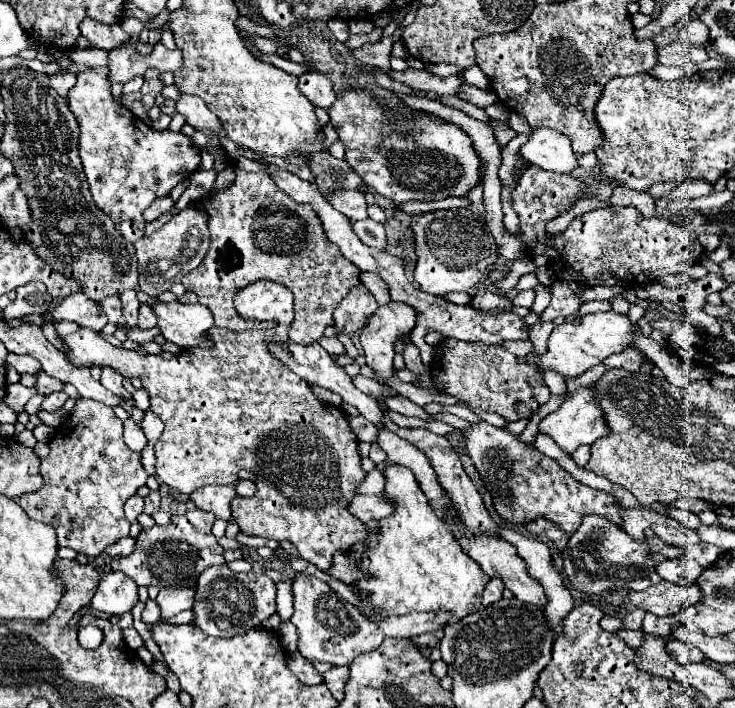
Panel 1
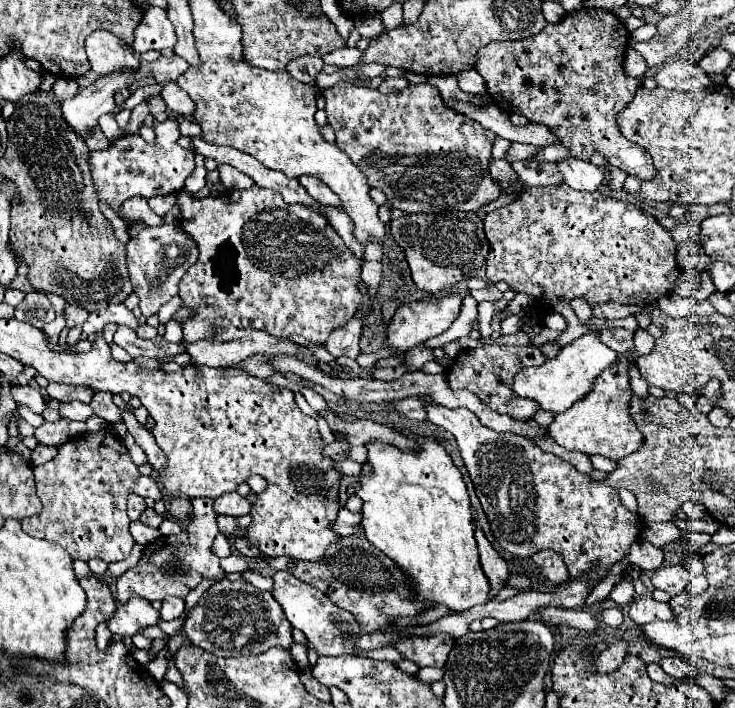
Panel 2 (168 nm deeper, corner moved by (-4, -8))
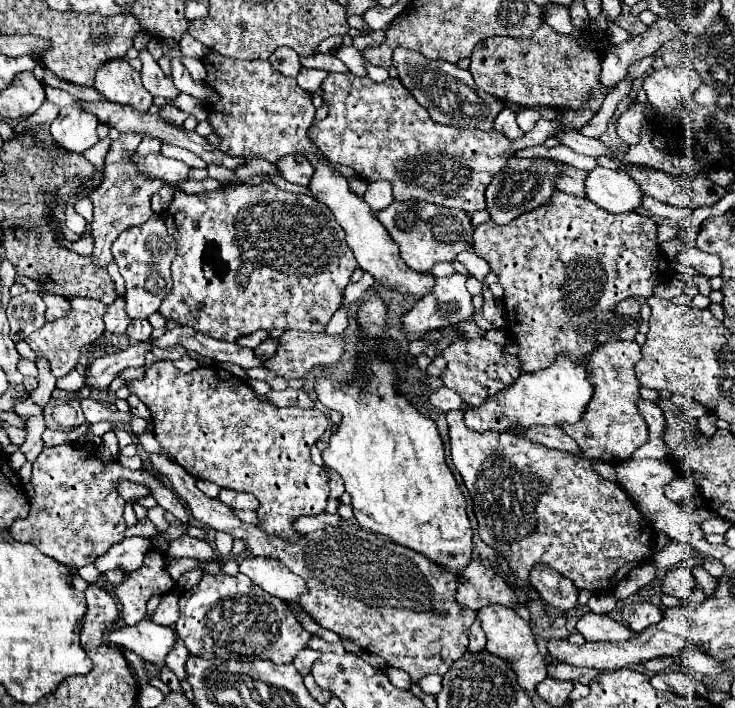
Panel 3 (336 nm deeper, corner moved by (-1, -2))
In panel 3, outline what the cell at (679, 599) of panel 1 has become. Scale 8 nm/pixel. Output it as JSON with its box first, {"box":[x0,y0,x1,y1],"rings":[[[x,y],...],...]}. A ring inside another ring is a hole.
{"box":[622,598,662,630],"rings":[[[628,598],[622,608],[622,618],[628,624],[630,630],[644,630],[650,624],[656,624],[662,620],[662,612],[656,604],[640,598]]]}

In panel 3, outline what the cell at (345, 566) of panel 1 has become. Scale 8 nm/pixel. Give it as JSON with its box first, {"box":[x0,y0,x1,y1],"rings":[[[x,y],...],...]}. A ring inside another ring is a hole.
{"box":[148,452,476,682],"rings":[[[162,452],[148,454],[148,460],[154,472],[166,478],[178,492],[180,500],[200,524],[242,540],[250,556],[280,560],[294,574],[302,576],[310,592],[300,598],[300,604],[322,628],[382,656],[390,666],[406,670],[412,682],[428,674],[444,676],[452,662],[466,652],[468,628],[476,620],[476,612],[454,602],[458,578],[442,570],[442,566],[388,538],[382,540],[382,536],[354,522],[316,530],[298,542],[286,544],[276,536],[264,534],[258,526],[238,520],[234,510],[220,500],[204,496],[196,488],[194,476]]]}

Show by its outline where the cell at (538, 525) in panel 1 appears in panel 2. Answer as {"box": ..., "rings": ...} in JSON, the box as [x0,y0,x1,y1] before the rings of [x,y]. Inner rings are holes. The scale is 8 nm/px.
{"box":[533,550,569,584],"rings":[[[541,550],[533,556],[533,562],[537,564],[537,568],[541,570],[541,574],[551,582],[551,584],[565,584],[569,582],[569,574],[565,570],[565,564],[561,562],[561,558],[557,558],[557,554],[553,554],[551,550]]]}

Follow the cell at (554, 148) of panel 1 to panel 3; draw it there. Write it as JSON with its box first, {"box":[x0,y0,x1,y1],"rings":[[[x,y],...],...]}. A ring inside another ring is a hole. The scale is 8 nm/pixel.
{"box":[584,166,642,212],"rings":[[[596,166],[584,178],[586,196],[604,210],[632,212],[642,204],[638,184],[624,170],[610,170]]]}

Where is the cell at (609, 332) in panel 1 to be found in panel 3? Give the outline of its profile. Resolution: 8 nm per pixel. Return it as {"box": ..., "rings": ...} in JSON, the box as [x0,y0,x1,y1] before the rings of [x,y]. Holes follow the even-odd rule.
{"box":[466,354,594,432],"rings":[[[560,354],[558,362],[554,362],[550,368],[538,372],[526,372],[518,380],[514,380],[514,384],[506,386],[502,392],[490,396],[484,406],[468,408],[466,426],[476,432],[484,430],[512,432],[536,424],[542,426],[558,426],[560,422],[574,424],[584,414],[586,404],[592,398],[592,392],[594,384],[590,380],[588,360],[586,358],[574,360],[566,354]]]}

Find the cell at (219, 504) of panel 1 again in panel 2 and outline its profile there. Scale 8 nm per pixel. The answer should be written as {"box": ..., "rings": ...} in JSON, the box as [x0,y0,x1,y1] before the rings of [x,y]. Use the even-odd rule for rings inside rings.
{"box":[215,492,251,516],"rings":[[[231,492],[231,494],[223,494],[221,498],[215,500],[215,512],[217,514],[229,514],[229,516],[245,516],[249,514],[251,510],[251,502],[237,494],[237,492]]]}

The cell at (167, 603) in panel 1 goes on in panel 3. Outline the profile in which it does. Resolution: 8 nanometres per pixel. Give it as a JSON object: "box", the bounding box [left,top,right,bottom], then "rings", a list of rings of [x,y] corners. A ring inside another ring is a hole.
{"box":[152,592,180,626],"rings":[[[176,592],[164,594],[152,620],[158,624],[164,624],[164,626],[174,626],[178,620],[178,600],[180,600],[180,596]]]}

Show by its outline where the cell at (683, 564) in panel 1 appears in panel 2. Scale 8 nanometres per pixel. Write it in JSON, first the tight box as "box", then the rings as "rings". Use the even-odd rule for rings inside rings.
{"box":[651,564,691,596],"rings":[[[677,564],[677,566],[667,566],[667,568],[655,570],[651,576],[651,582],[655,588],[659,588],[671,596],[677,596],[689,586],[691,574],[683,564]]]}

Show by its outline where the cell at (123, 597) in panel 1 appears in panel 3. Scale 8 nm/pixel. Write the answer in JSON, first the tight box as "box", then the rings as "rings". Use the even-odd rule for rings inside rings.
{"box":[108,618,176,668],"rings":[[[150,618],[140,620],[134,626],[122,626],[116,628],[108,640],[112,644],[120,644],[134,654],[138,654],[144,660],[150,660],[158,668],[164,666],[164,656],[172,648],[176,634],[172,628],[162,628],[160,624],[154,624]]]}

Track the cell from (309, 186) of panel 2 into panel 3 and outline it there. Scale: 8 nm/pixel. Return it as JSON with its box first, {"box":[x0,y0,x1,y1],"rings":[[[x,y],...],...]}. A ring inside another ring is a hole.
{"box":[276,156,314,186],"rings":[[[284,156],[282,160],[278,160],[276,166],[286,180],[290,180],[294,184],[300,184],[300,186],[310,184],[314,168],[306,158],[302,158],[302,156]]]}

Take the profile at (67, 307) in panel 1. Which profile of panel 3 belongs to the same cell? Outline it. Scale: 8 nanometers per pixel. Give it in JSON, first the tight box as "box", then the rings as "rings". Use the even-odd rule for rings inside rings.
{"box":[44,296,70,320],"rings":[[[44,296],[44,302],[48,306],[46,310],[46,320],[58,320],[60,316],[66,316],[70,312],[70,300],[64,296]]]}

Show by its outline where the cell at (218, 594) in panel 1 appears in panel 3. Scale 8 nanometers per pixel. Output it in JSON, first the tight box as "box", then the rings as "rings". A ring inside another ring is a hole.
{"box":[176,574,310,664],"rings":[[[204,574],[198,586],[180,596],[176,632],[194,656],[228,660],[238,654],[246,658],[268,658],[276,664],[292,662],[298,650],[306,648],[310,640],[310,634],[290,614],[290,608],[282,600],[262,592],[262,588],[244,574]]]}

